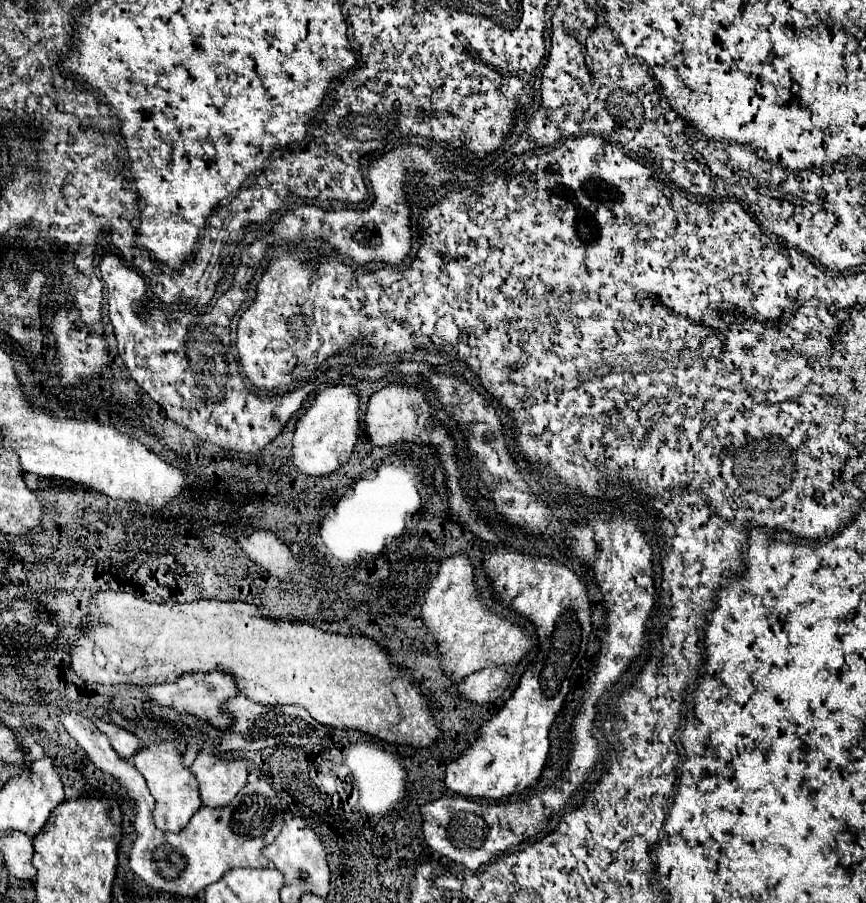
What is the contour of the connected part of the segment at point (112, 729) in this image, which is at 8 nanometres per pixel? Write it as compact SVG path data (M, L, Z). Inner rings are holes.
M97 718L97 720L95 720L95 726L97 726L99 732L103 732L103 734L109 738L111 746L115 748L115 752L117 752L121 758L127 760L131 754L135 754L135 752L139 750L139 740L133 740L135 736L133 736L131 732L115 726L113 722L103 720L103 718Z

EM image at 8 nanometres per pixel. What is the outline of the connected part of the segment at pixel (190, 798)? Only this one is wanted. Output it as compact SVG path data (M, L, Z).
M155 742L135 754L135 768L145 776L149 792L153 794L157 806L153 810L155 826L161 832L181 832L189 818L199 810L199 784L189 768L183 766L181 750L175 742Z

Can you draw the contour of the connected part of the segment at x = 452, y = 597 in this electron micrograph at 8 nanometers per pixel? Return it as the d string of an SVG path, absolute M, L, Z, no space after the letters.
M453 554L441 564L439 576L425 592L421 614L425 626L437 640L439 652L443 654L443 668L453 680L461 680L487 666L509 664L513 668L537 642L521 624L511 618L497 616L481 602L475 584L475 566L463 554Z

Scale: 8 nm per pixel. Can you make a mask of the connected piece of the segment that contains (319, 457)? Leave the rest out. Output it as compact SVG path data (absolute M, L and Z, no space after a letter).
M333 384L321 390L309 410L299 418L293 436L293 464L311 476L333 474L351 456L361 434L361 410L357 388L351 384Z

